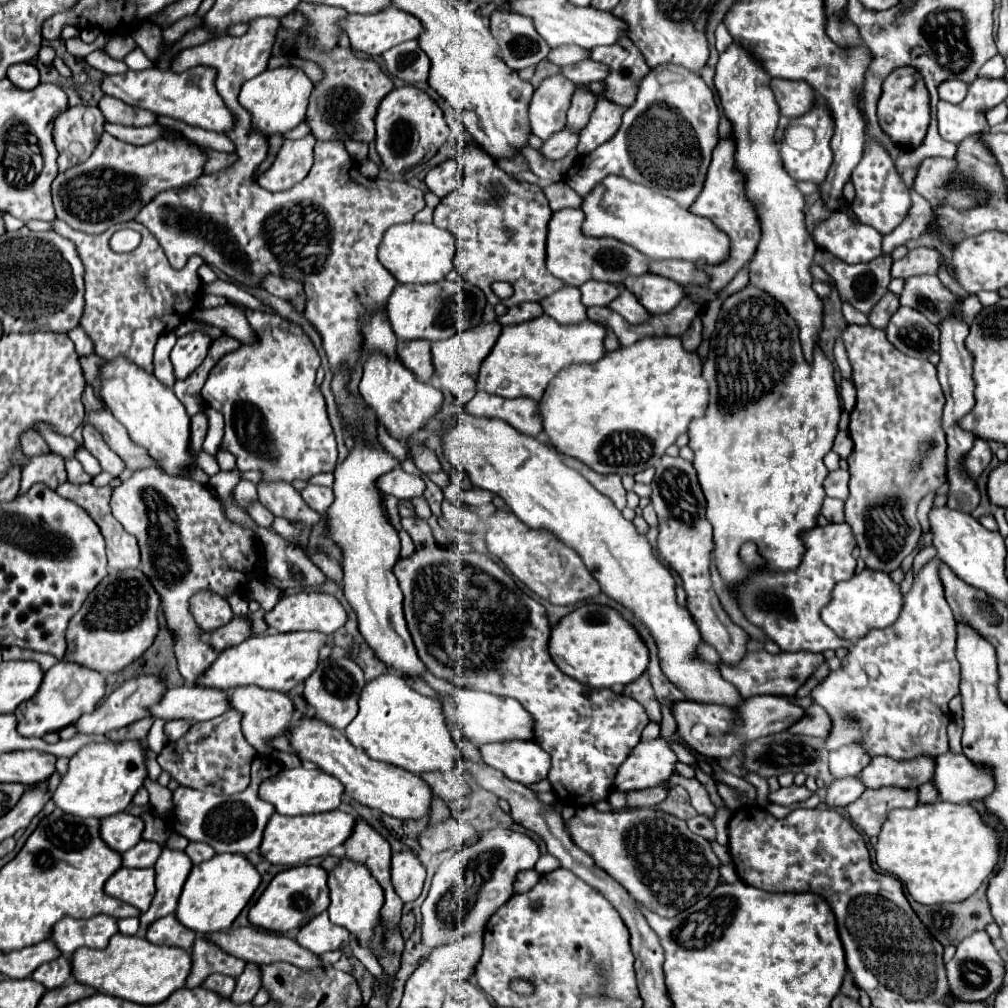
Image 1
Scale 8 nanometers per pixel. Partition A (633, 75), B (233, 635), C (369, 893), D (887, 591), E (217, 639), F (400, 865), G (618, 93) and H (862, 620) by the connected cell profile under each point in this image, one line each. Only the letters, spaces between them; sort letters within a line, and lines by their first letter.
A G
B E
C
D H
F

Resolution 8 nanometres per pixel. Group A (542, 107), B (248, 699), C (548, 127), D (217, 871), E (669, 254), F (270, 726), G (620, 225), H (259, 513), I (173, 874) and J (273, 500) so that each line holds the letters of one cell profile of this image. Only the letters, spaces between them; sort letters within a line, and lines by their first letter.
A C
B F
D
E G
H
I
J

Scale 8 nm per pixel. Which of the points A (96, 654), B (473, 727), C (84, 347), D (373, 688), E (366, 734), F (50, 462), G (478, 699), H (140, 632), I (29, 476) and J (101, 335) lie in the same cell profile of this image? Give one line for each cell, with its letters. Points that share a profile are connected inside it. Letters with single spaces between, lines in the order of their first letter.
A H
B G
C
D E
F I
J

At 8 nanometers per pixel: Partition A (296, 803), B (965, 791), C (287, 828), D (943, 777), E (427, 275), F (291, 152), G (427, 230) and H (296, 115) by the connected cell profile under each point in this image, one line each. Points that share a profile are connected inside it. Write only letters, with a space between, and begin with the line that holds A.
A
B D
C
E G
F
H

